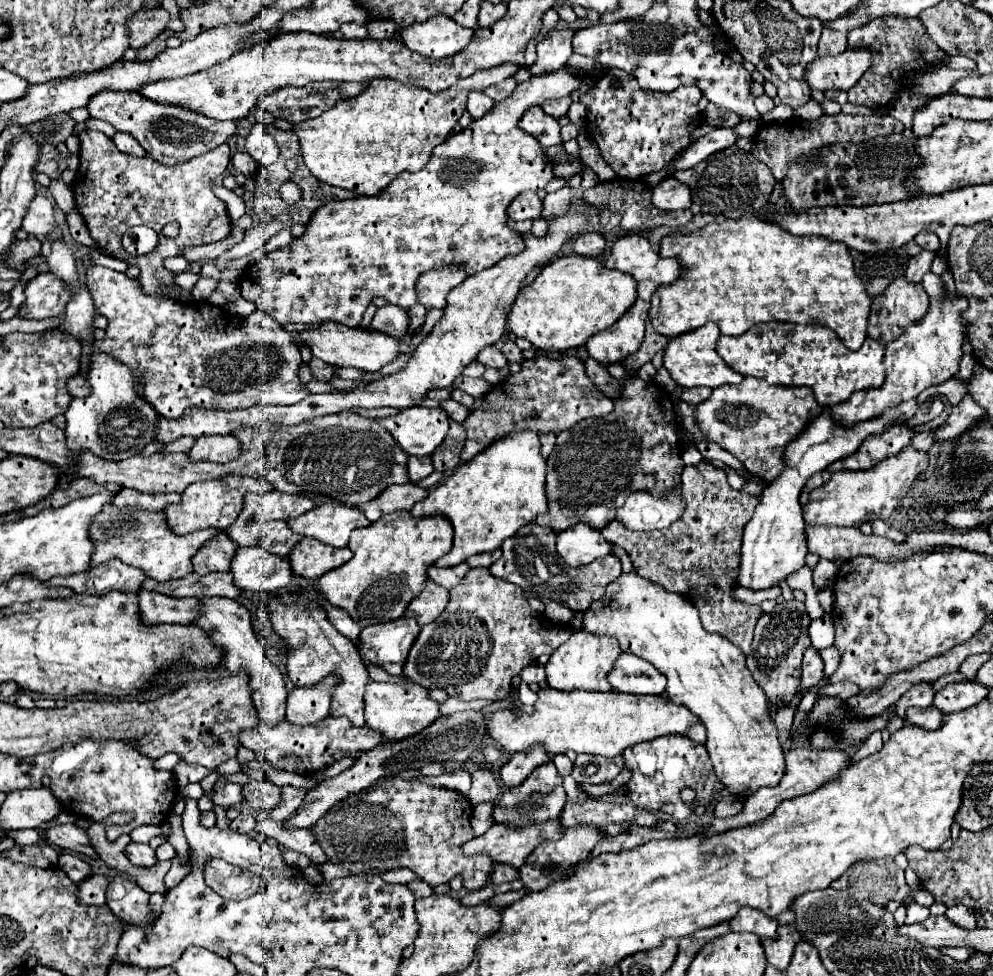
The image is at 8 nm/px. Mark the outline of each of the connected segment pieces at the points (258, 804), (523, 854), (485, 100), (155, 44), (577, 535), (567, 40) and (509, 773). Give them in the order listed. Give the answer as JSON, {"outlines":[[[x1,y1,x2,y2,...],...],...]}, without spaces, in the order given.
{"outlines":[[[269,780,249,782,249,784,245,784,243,796,245,796,245,806,251,812,273,810,281,802,281,786,269,782]],[[555,820,555,824,539,824,539,828,523,828,523,832,511,832,511,828,493,826,483,836,469,840,463,850,465,856,487,854,493,864,509,864,519,868,543,840,559,836,559,830,559,820]],[[471,92,469,102,467,102,467,112,471,114,473,120,479,120,479,118,483,118,493,106,495,106,495,102,491,102,491,98,485,96,483,92]],[[165,30,165,32,161,33,151,44,146,45,145,48,138,49,137,59,141,62,152,60,167,48,166,41,173,35,173,31]],[[575,524,557,534,557,552,569,566,585,566,597,558,613,554,613,544,603,540,589,524]],[[559,20,557,26,537,44,537,60,529,68,531,74,539,72,551,72,557,68,563,68,567,58,571,56,571,38,573,30,567,26,565,20]],[[529,748,527,752,519,752,515,754,509,762,505,762,499,768,499,778,505,786,515,788,519,786,537,766,549,762,547,752,543,752,543,748]]]}

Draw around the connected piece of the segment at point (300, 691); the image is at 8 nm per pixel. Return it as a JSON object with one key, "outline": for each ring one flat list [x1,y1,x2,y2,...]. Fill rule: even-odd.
{"outline":[[331,684,315,688,293,688,287,696,287,722,297,726,317,724,327,716,331,704]]}

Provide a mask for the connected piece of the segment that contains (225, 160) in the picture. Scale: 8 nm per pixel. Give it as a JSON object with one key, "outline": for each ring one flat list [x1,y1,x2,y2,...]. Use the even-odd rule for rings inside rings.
{"outline":[[85,130,79,134,79,140,79,170,75,176,73,194,77,210,83,216,91,238,109,256,121,258,131,266,141,268,141,290,147,296,167,296,163,288,175,288,177,284,175,272,169,272,163,266,163,260,181,256,185,248,223,240,223,236,229,232,231,222,227,216,227,206,213,192,215,182,229,166,229,146,219,144,201,156,179,162,175,166,165,166,149,154,139,158,119,152,113,140,103,132],[171,222,179,224,177,238,167,238,163,234,163,226],[137,224,151,226,159,234,159,244,153,254,131,256,123,252,121,236,127,228]]}

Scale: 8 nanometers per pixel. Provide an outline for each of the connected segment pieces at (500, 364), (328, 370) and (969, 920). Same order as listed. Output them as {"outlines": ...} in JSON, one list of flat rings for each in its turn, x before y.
{"outlines":[[[487,346,483,352,479,352,477,362,481,362,483,366,489,366,489,368,495,368,495,370,501,370,507,366,507,358,493,346]],[[311,360,309,362,309,368,311,368,311,374,313,374,313,380,317,382,331,382,333,378,337,378,337,366,331,366,323,360]],[[955,906,955,908,949,908,945,912,947,918,955,920,955,924,959,924,961,928,967,928,967,930,974,930,977,928,977,922,975,922,975,912,971,908,965,908,965,906]]]}

